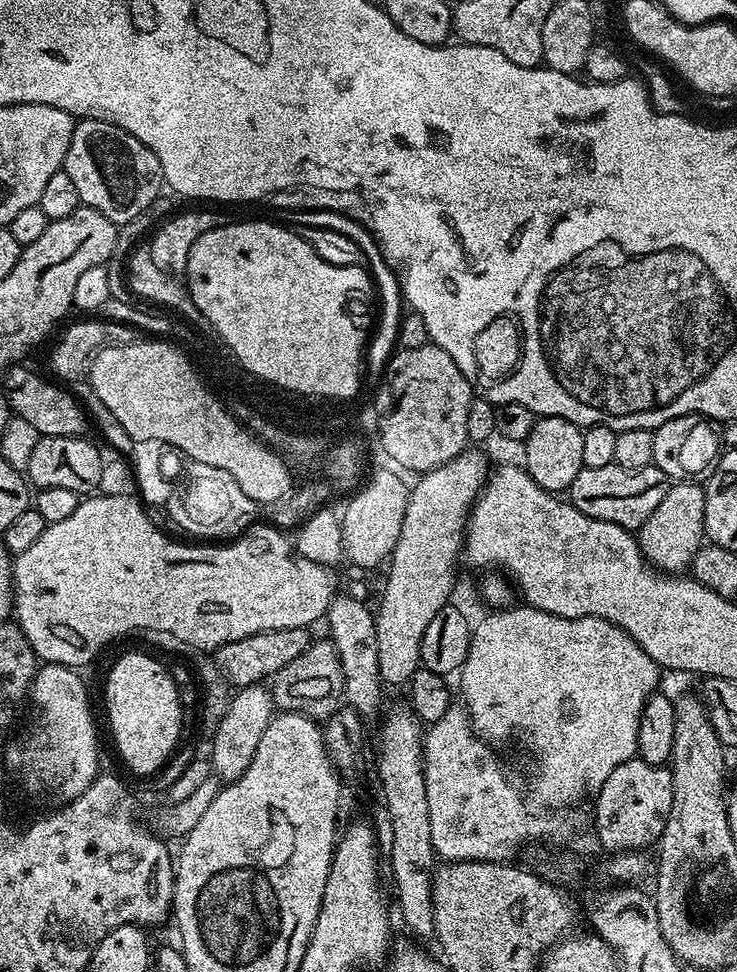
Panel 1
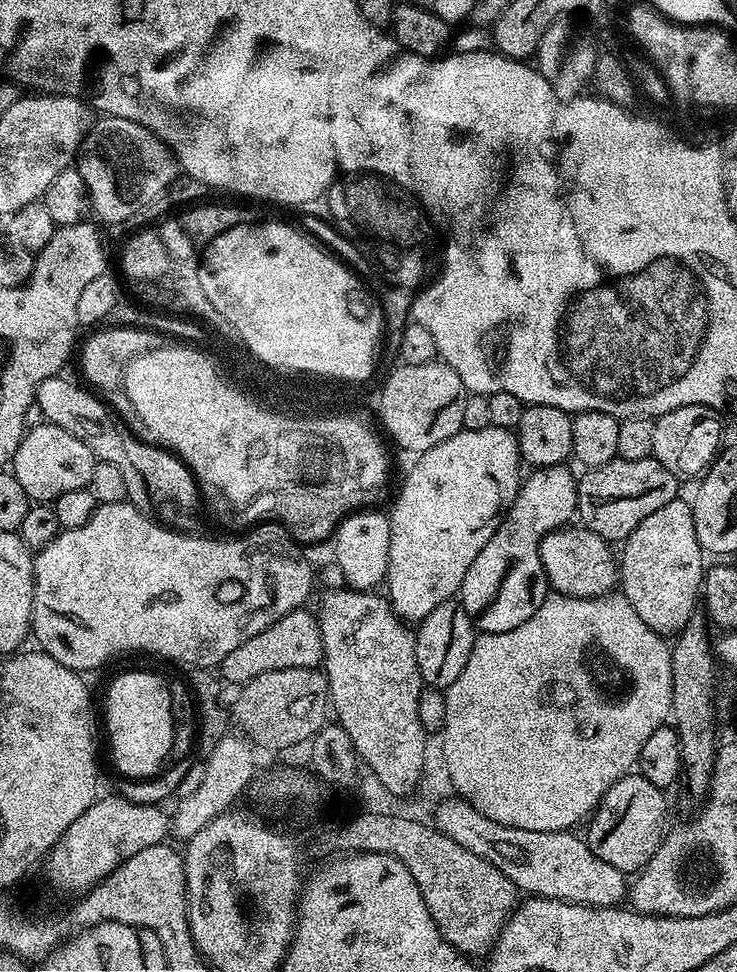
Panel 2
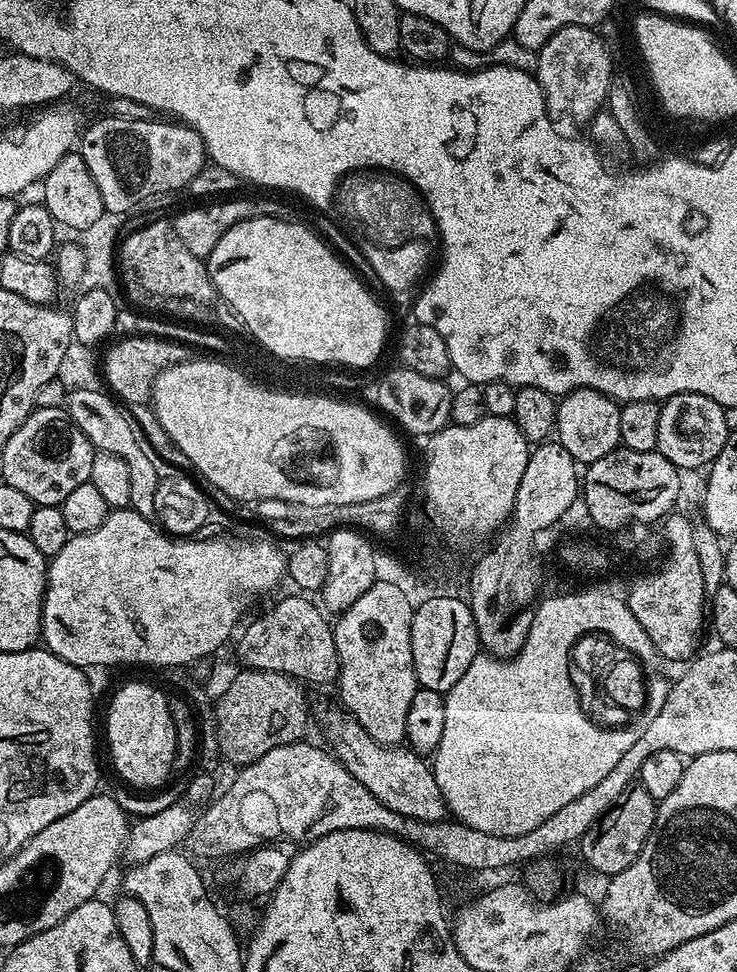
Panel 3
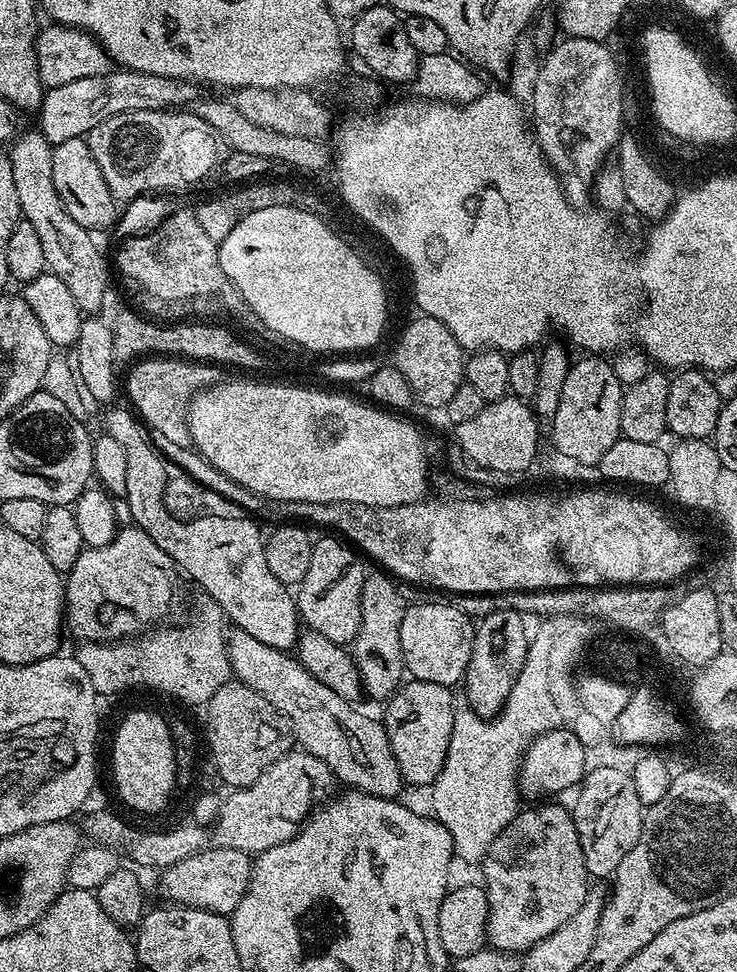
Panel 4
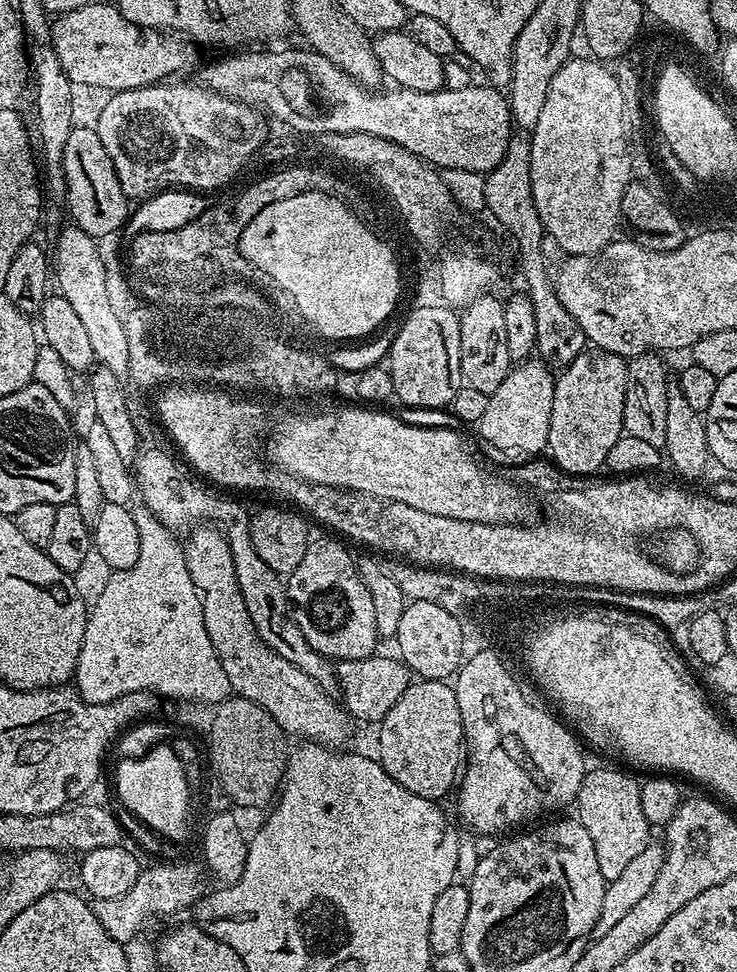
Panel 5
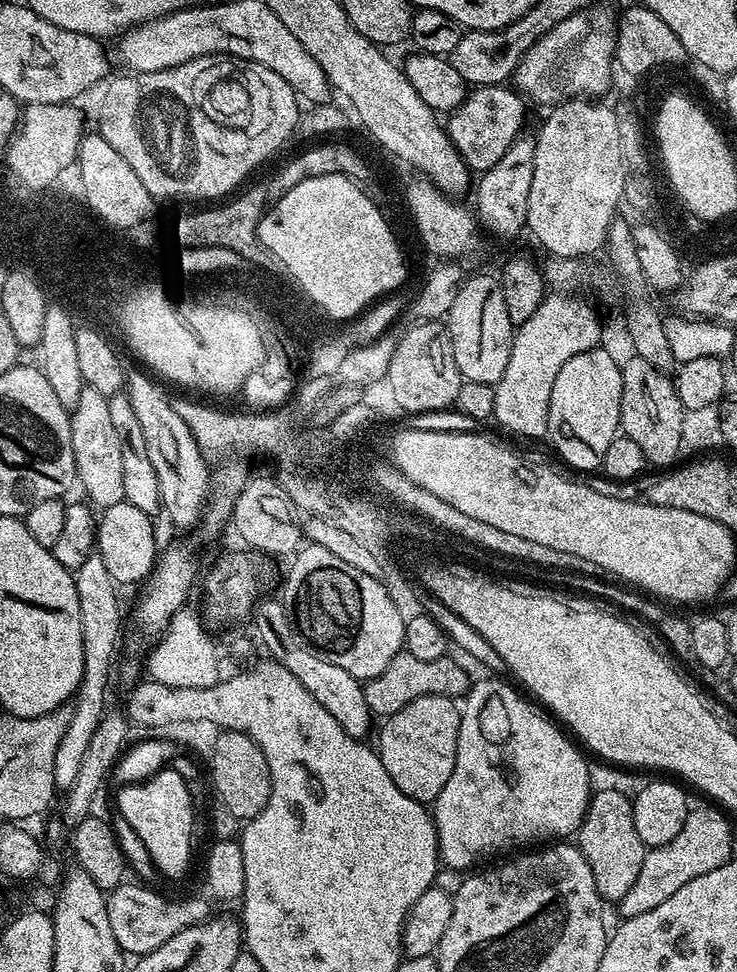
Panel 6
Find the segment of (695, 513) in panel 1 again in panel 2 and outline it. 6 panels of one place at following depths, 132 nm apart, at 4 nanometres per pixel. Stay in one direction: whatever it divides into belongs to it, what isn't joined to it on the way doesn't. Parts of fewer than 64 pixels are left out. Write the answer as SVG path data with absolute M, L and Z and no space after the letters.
M677 498L666 502L659 510L654 510L654 514L642 518L638 526L622 541L624 553L618 556L618 588L619 591L634 606L634 614L665 638L672 638L679 634L690 622L690 618L697 615L698 601L702 596L702 585L704 573L706 571L705 553L700 551L700 543L694 530L694 514L692 505L687 499Z

